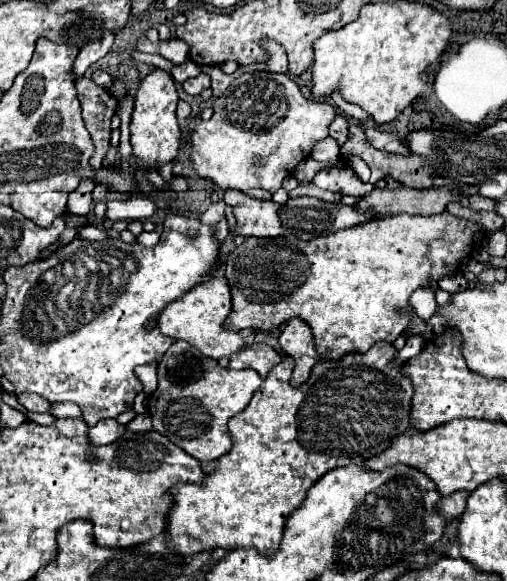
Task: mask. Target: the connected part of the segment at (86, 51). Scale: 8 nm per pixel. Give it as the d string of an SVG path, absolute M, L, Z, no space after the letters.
M104 33L102 39L94 41L94 43L88 43L80 49L74 65L72 65L72 73L76 77L82 77L86 73L86 69L94 63L94 61L100 61L112 47L112 41L114 41L114 35L112 33Z

